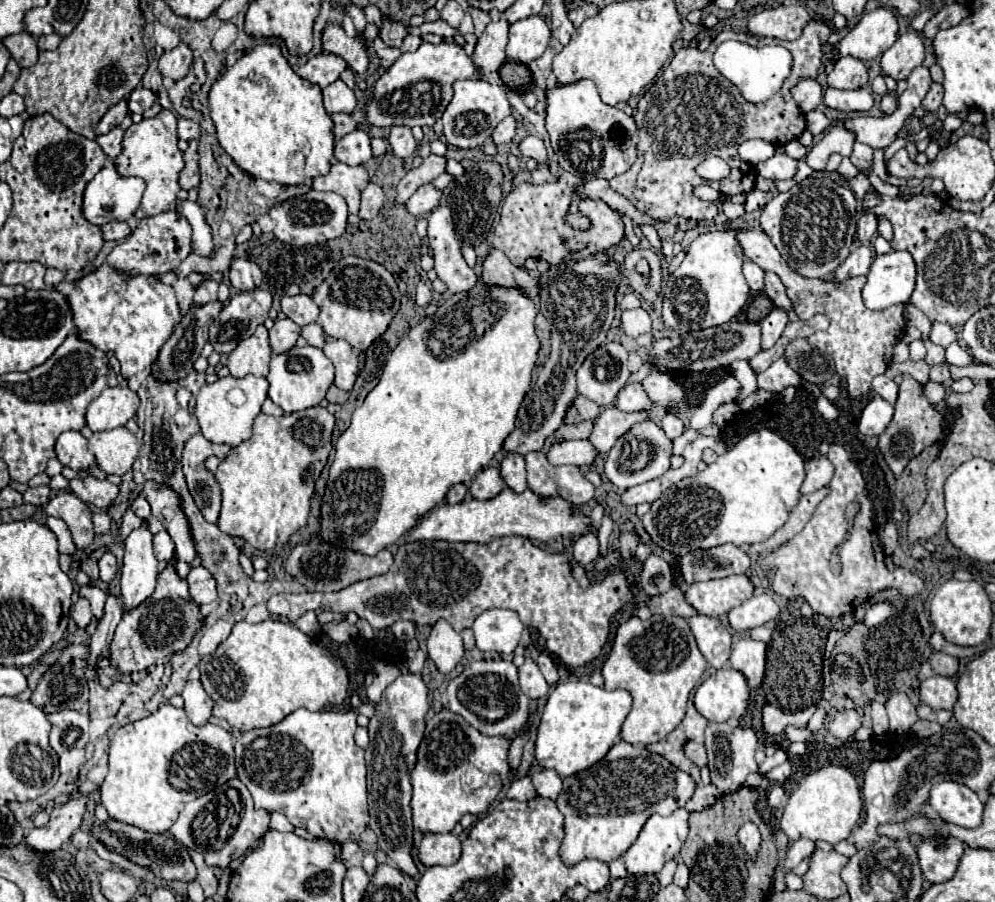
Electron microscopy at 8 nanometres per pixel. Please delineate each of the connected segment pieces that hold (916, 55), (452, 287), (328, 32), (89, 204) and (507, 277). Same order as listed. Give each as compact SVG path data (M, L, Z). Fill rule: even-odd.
M909 30L907 34L901 34L889 50L885 50L881 58L881 68L893 80L905 80L913 68L923 64L923 60L925 60L923 40L917 32Z
M439 204L429 214L427 240L429 248L433 250L435 272L447 284L451 294L471 290L479 282L475 272L461 256L461 244L457 242L451 210L447 204Z
M329 22L321 34L321 42L323 42L323 52L325 54L337 54L341 56L347 66L355 72L355 74L365 74L369 68L369 50L367 44L361 36L353 36L349 38L343 30L341 24Z
M105 164L85 188L83 216L87 218L87 222L95 226L103 226L105 222L113 222L113 220L131 220L135 210L139 208L143 190L145 190L145 182L141 178L123 178L117 174L113 164Z
M491 250L481 264L481 280L489 286L519 286L527 296L537 296L537 282L527 270L509 262L501 250Z

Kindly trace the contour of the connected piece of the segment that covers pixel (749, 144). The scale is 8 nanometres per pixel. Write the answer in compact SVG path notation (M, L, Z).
M747 140L739 146L739 156L749 164L765 162L767 158L773 158L775 152L777 152L777 146L763 140Z

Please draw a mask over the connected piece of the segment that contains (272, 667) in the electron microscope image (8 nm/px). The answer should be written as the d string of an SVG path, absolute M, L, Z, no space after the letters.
M265 620L259 624L237 622L231 636L221 642L211 656L205 656L199 662L199 668L203 688L213 698L215 708L219 708L219 702L223 702L223 694L227 694L227 722L239 732L273 726L297 708L307 708L315 712L323 710L325 706L343 704L349 688L349 676L343 662L317 646L313 638L303 634L297 626L281 620Z

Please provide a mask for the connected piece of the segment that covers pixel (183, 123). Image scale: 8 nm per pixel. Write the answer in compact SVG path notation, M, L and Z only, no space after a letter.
M179 118L177 136L179 136L179 140L187 140L187 142L193 140L193 138L199 138L199 124L191 122L187 118Z

